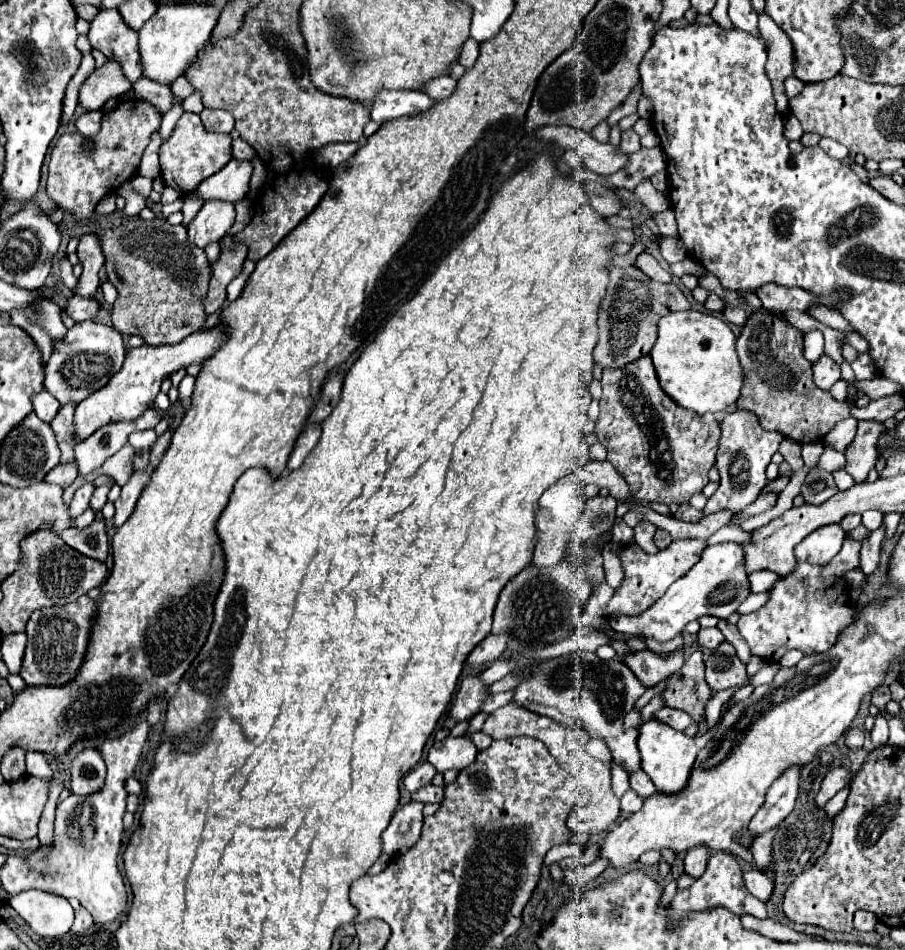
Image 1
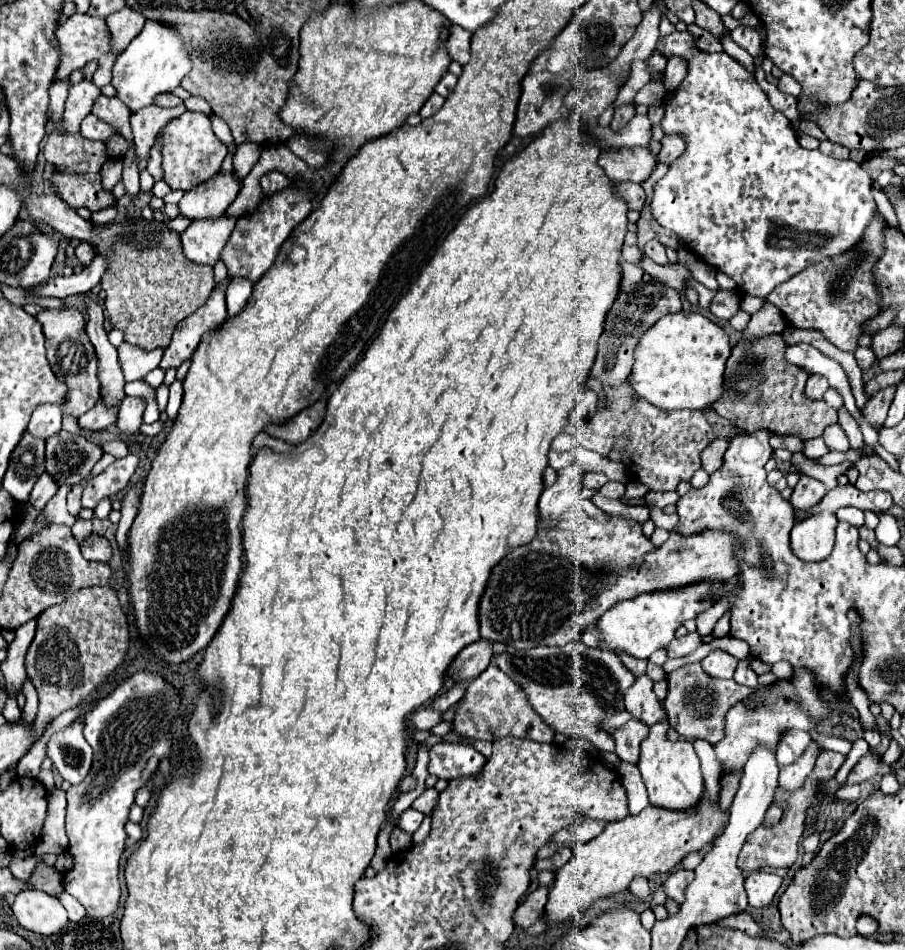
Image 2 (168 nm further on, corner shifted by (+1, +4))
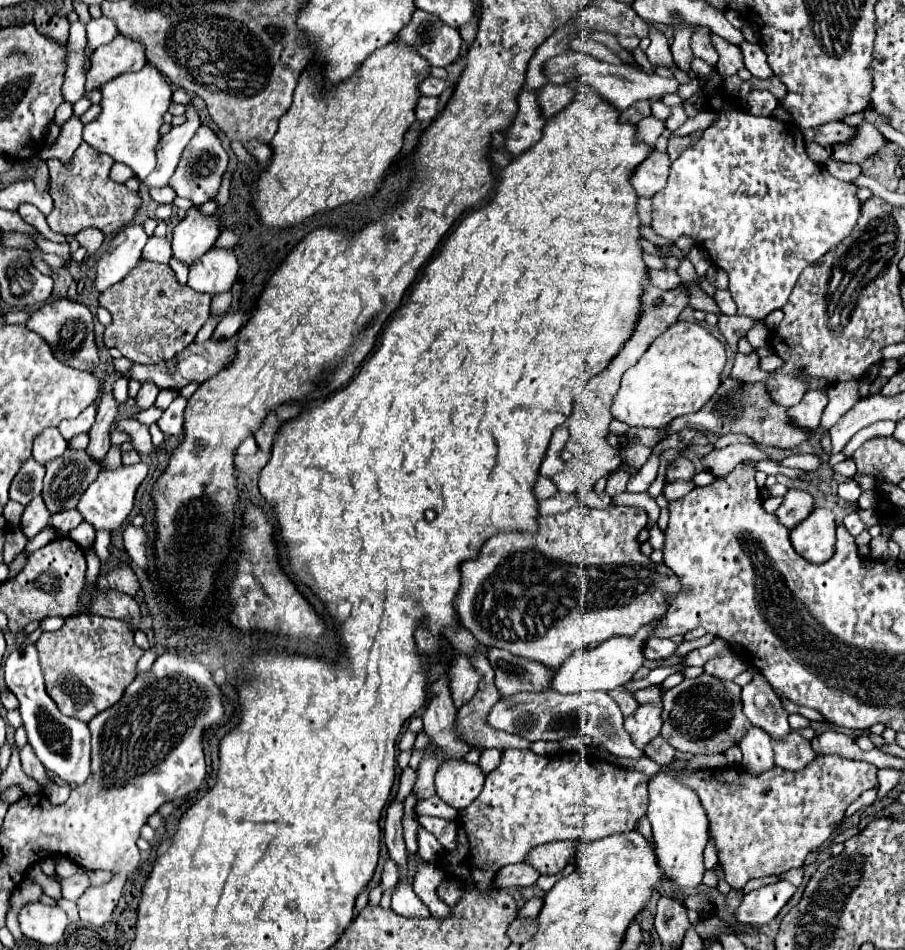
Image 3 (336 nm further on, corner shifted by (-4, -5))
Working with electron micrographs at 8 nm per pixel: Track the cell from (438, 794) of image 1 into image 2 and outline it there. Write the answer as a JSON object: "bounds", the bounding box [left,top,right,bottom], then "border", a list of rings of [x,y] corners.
{"bounds":[412,789,438,815],"border":[[[426,789],[414,803],[412,803],[412,809],[424,813],[424,815],[432,815],[434,807],[436,807],[436,801],[438,801],[438,791],[436,789]]]}

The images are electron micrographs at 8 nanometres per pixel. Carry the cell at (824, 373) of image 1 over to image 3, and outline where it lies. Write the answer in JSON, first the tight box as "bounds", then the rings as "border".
{"bounds":[789,390,827,430],"border":[[[809,390],[809,392],[805,392],[805,396],[801,398],[799,404],[789,408],[789,416],[793,418],[793,422],[797,426],[815,430],[815,428],[819,428],[825,406],[827,406],[827,394],[823,390]]]}

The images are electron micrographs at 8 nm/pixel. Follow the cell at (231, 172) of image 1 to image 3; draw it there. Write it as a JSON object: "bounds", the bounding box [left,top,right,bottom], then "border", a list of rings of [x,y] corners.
{"bounds":[173,208,221,264],"border":[[[189,208],[185,218],[173,228],[173,256],[191,264],[205,254],[217,236],[221,234],[221,222],[217,216],[207,216],[199,208]]]}

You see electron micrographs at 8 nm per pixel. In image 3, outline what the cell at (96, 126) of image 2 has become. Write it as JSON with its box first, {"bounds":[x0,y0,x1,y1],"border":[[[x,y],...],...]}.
{"bounds":[83,62,173,182],"border":[[[147,62],[139,72],[125,72],[113,78],[101,88],[101,92],[103,112],[97,120],[85,124],[83,140],[95,150],[109,154],[115,162],[127,164],[143,182],[155,168],[155,146],[159,142],[159,128],[173,96],[171,84],[157,70],[157,66]]]}

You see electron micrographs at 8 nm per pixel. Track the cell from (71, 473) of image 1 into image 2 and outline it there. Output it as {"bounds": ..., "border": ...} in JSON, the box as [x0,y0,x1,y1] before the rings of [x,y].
{"bounds":[30,473,58,509],"border":[[[44,473],[38,481],[36,481],[36,485],[34,485],[34,489],[32,489],[32,493],[30,493],[30,505],[34,507],[34,509],[42,509],[54,495],[56,495],[56,491],[58,491],[58,485],[56,485],[56,481],[48,475],[48,473]]]}

